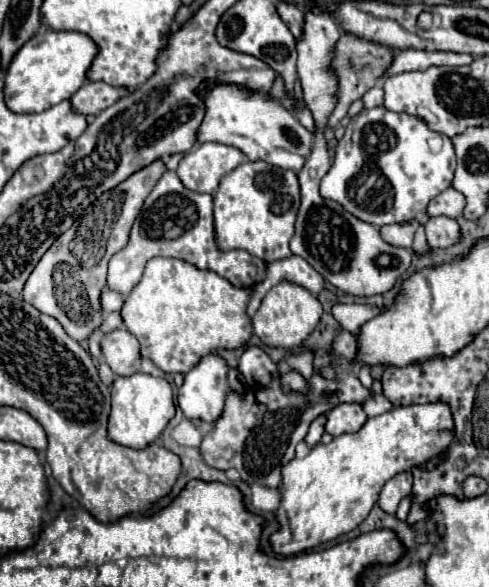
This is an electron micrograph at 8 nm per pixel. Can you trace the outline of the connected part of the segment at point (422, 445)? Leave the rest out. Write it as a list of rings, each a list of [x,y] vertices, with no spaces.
[[[445,402],[411,404],[411,406],[397,406],[381,416],[369,418],[355,434],[343,434],[333,438],[333,442],[329,444],[317,444],[305,458],[293,458],[283,468],[283,482],[281,482],[283,500],[281,506],[277,508],[277,520],[281,524],[281,530],[269,538],[271,548],[281,556],[293,556],[355,530],[367,518],[373,504],[379,500],[381,488],[389,478],[405,470],[411,470],[413,466],[429,462],[435,456],[435,448],[449,448],[453,436],[455,436],[455,424],[449,404]]]

